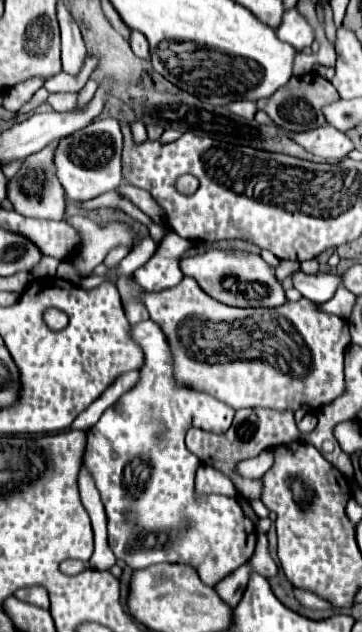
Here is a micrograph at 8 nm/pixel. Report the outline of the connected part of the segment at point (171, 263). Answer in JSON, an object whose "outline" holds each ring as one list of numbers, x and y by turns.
{"outline":[[169,231,158,244,154,256,134,272,134,280,148,292,160,292,176,286,184,278,180,270,180,258,192,246,189,240]]}

